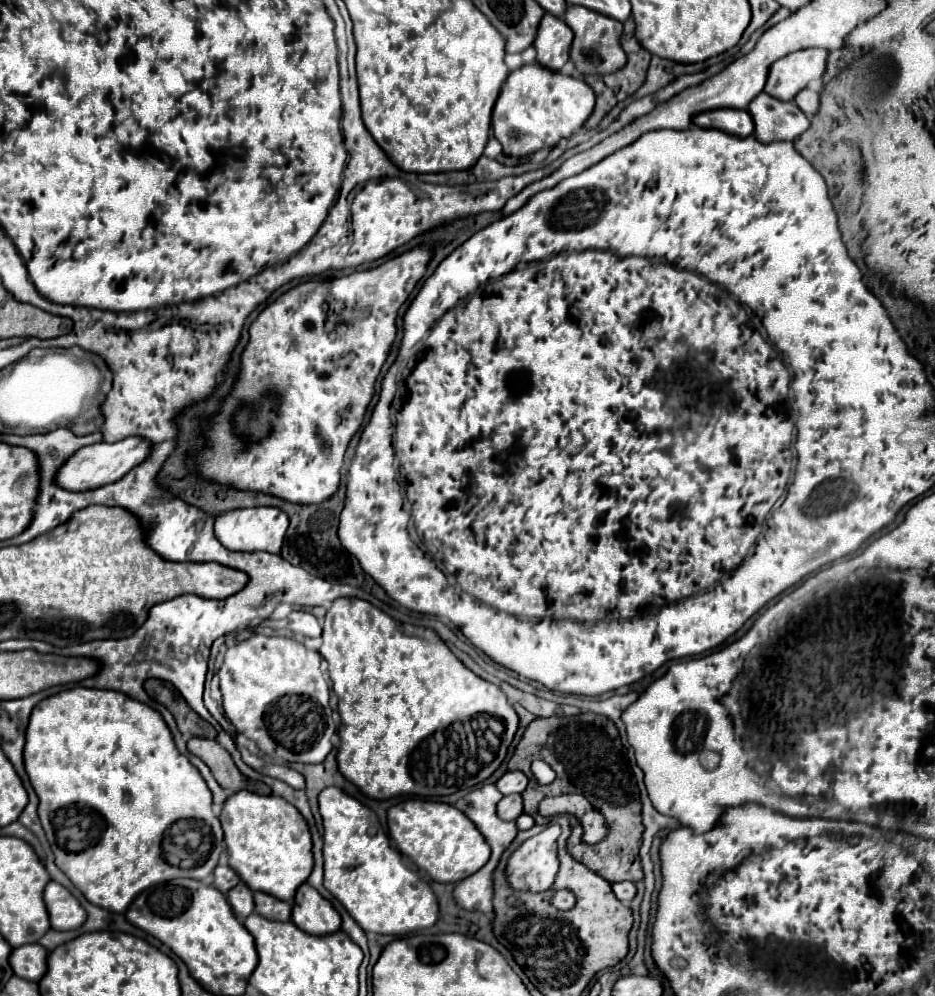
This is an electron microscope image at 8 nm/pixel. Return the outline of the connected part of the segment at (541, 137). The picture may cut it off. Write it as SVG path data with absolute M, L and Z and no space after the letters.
M531 63L531 65L525 65L525 67L509 73L509 77L503 85L503 91L493 107L491 127L493 127L493 135L503 145L505 155L525 157L539 149L555 147L561 139L569 139L577 129L583 127L583 123L593 113L593 107L595 107L595 95L593 95L593 89L585 81L563 75L559 71L549 71L549 69L541 67L539 63Z

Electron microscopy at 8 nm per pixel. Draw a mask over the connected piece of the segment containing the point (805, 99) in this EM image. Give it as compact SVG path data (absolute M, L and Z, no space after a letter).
M807 87L807 91L801 91L801 93L795 97L795 101L799 103L801 111L805 111L805 115L813 117L813 115L819 111L821 95L819 95L817 91L813 91L813 89L809 89L809 87Z

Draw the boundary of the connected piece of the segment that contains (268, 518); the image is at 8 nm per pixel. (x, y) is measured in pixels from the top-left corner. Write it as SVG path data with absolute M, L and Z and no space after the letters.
M245 507L217 513L215 535L231 551L269 551L279 553L289 527L287 515L277 507Z

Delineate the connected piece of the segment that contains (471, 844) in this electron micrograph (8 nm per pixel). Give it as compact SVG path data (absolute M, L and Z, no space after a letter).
M408 797L387 811L387 827L397 849L437 883L457 883L489 861L491 851L487 841L475 823L453 805Z

